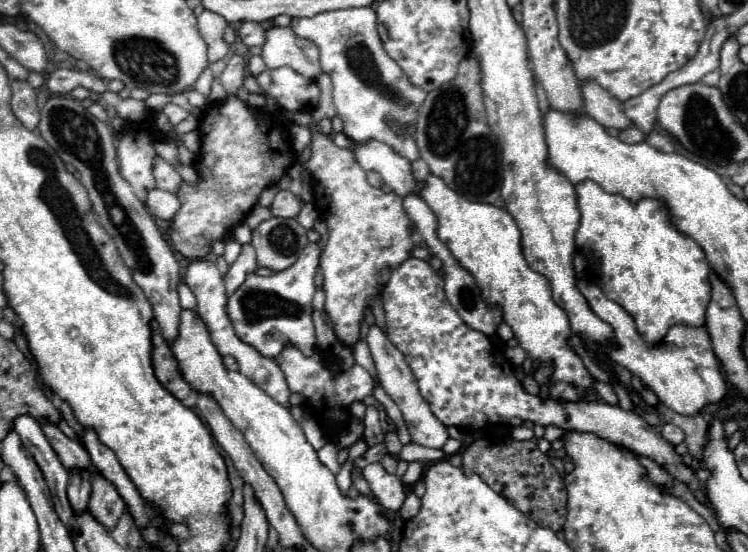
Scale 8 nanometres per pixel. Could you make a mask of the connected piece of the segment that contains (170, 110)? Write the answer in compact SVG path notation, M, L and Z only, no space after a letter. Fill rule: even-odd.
M167 104L167 106L163 108L163 114L169 118L169 122L171 122L173 126L177 126L179 122L183 122L183 120L189 116L187 110L183 110L183 108L175 106L175 104Z

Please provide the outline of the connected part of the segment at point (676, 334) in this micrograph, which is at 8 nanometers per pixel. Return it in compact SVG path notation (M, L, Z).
M581 280L579 290L587 298L591 310L601 320L611 324L611 328L615 330L617 348L605 348L605 352L619 366L623 366L631 374L639 376L641 382L657 394L661 404L665 404L667 408L671 408L673 412L677 412L681 416L697 416L707 404L723 402L723 396L727 396L729 386L717 366L711 338L705 328L689 328L689 326L677 324L667 332L667 336L663 338L663 342L659 346L651 348L639 336L633 316L627 314L619 304L609 300L599 286Z

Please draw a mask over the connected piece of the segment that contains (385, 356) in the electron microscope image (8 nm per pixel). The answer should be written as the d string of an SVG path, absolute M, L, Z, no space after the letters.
M371 326L369 336L367 336L367 344L369 344L371 356L375 360L375 368L379 372L379 382L381 382L383 390L395 400L395 404L403 412L403 418L405 418L405 422L409 426L413 442L421 444L421 446L427 446L427 448L443 448L443 444L449 438L447 428L433 416L429 404L423 400L423 396L421 396L421 392L417 388L417 380L415 380L411 368L405 362L405 356L387 340L387 336L377 326Z

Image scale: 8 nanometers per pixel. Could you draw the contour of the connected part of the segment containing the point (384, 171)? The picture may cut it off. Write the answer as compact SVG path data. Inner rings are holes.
M369 140L367 144L355 144L353 148L357 162L363 170L375 170L381 174L383 182L399 196L419 194L425 182L417 182L411 176L411 164L407 158L399 156L391 146Z

